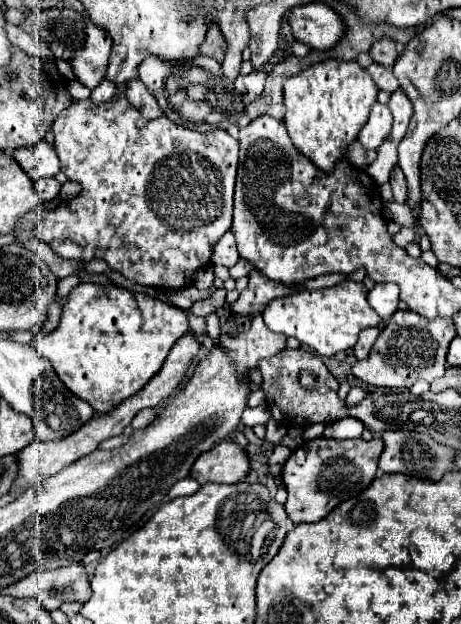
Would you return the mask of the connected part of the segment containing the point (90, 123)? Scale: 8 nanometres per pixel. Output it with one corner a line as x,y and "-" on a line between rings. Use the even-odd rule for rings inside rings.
123,94
113,98
113,100
109,100
109,102
105,102
105,104
101,104
101,106
95,106
91,100
75,100
67,108
67,112
61,112
59,118
55,120
53,134
55,134
55,150
57,150
59,160
61,160
61,172
69,180
77,180
83,190
73,200
63,202
57,210
47,212
47,216
43,218
41,226
37,228
37,232
19,234
19,238
17,238
19,244
23,244
27,238
39,236
47,244
51,244
53,250
63,258
83,258
83,260
101,258
101,260
105,260
109,264
111,270
123,274
125,278
129,278
129,280
133,280
137,284
153,286
153,288
161,288
161,290
183,288
185,284
189,284
193,280
193,276
195,276
195,272
199,268
203,268
203,266
207,266
211,262
211,244
215,244
215,240
219,240
223,236
223,232
227,232
231,228
233,190
235,190
235,174
237,174
237,164
239,164
239,142
231,134
227,134
221,128
209,130
209,132
199,132
199,130
193,130
193,128
177,126
167,116
147,120
147,118
141,116
141,112
137,108
127,104
127,98

